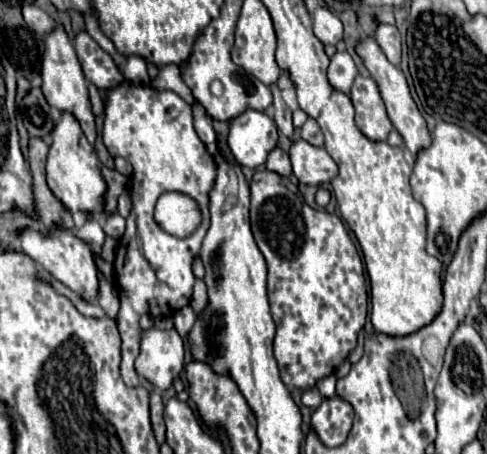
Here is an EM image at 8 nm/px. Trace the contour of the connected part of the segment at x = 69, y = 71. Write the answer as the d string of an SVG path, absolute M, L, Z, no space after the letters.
M56 25L56 29L46 37L44 45L46 45L46 51L44 51L44 59L42 59L42 93L48 101L48 105L56 111L74 115L76 121L80 123L88 143L94 143L96 141L96 125L94 125L94 113L92 113L90 99L88 99L88 87L84 81L84 73L80 69L76 51L74 51L66 31L62 29L62 25Z

